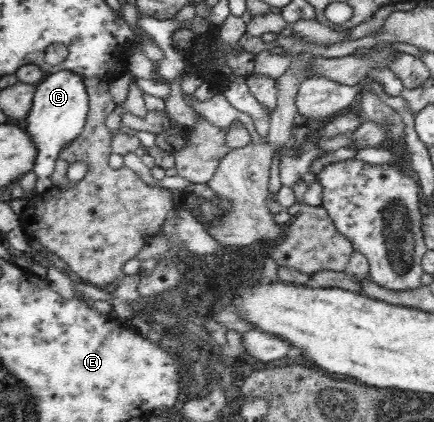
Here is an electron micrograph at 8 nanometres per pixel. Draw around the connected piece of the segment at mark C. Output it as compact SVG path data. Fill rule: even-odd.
M62 71L47 74L45 80L35 86L32 108L23 120L27 122L25 132L28 132L38 149L33 170L37 176L35 190L38 193L52 189L50 176L56 168L56 160L61 150L68 148L84 129L86 114L88 114L88 94L84 80L85 78L74 72Z

